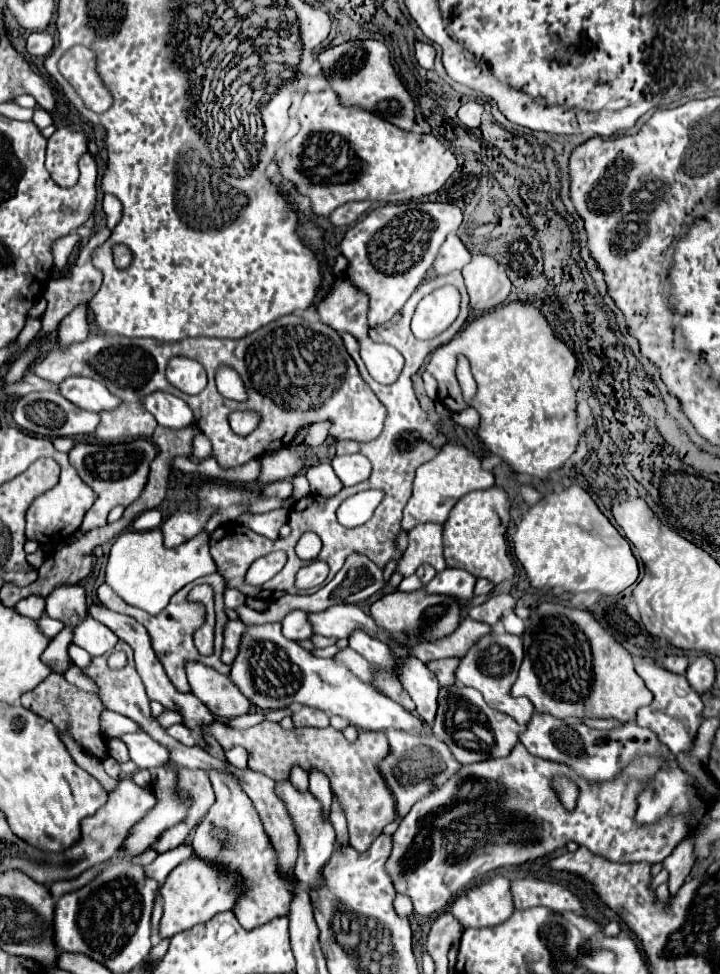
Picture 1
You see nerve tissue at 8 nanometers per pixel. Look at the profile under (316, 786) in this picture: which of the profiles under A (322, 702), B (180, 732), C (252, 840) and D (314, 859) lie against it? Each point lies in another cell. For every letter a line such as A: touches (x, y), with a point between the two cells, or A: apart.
A: apart
B: apart
C: apart
D: touches (320, 806)

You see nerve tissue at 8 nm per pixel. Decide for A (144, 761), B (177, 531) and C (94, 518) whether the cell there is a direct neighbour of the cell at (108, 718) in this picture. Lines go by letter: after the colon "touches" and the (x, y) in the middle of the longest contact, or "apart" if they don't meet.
A: touches (128, 732)
B: apart
C: apart

